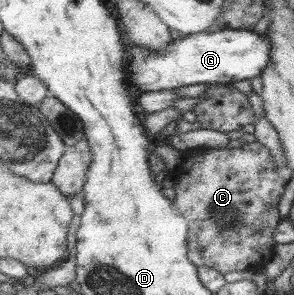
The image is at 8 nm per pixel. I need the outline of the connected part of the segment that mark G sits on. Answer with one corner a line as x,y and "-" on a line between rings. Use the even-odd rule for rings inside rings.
224,29
219,31
206,31
196,34
182,35
182,38
174,41
166,50
153,51
146,47
133,44
131,54
133,61
130,62
131,84
134,88
142,92
158,92
159,90
172,90
190,86
190,84
232,84
234,81
244,80
245,78
254,78
266,68
270,41
267,39
267,33
258,34
253,29

